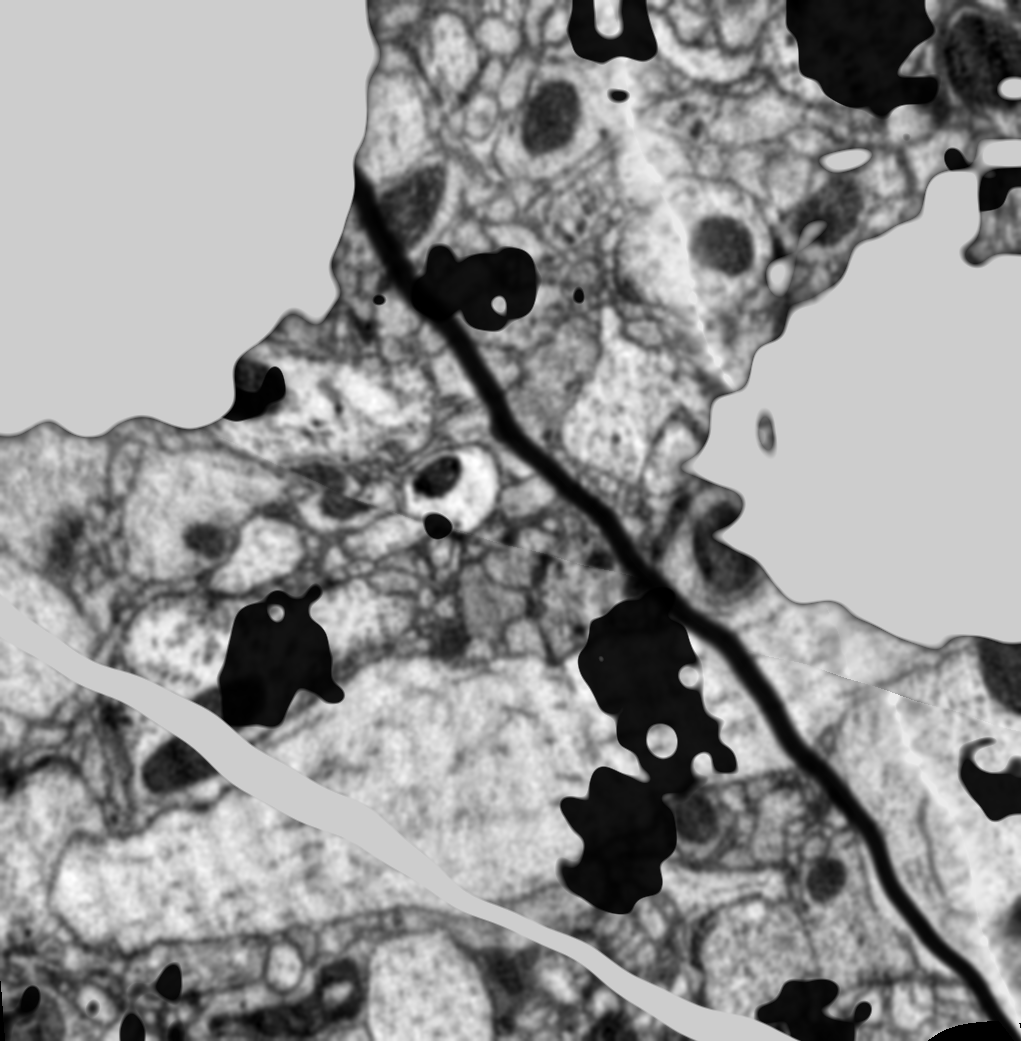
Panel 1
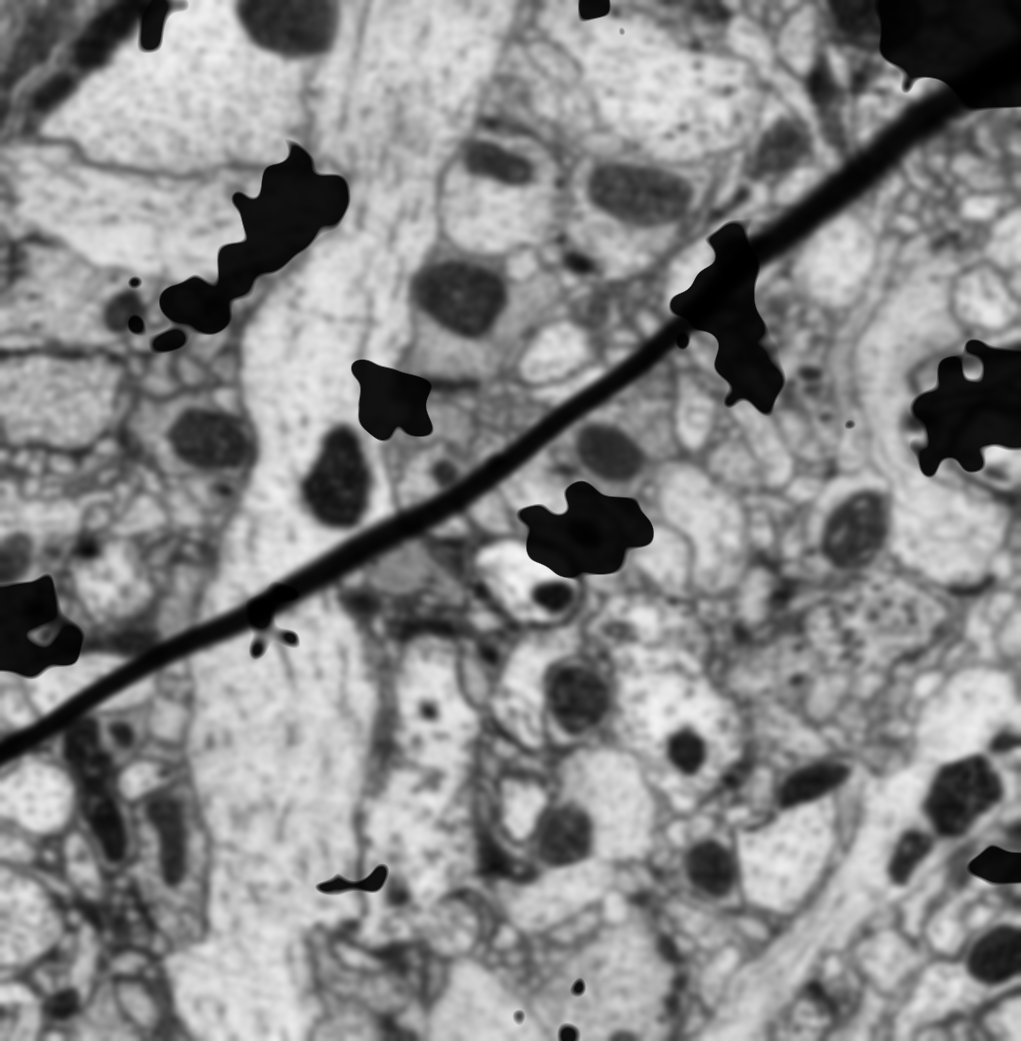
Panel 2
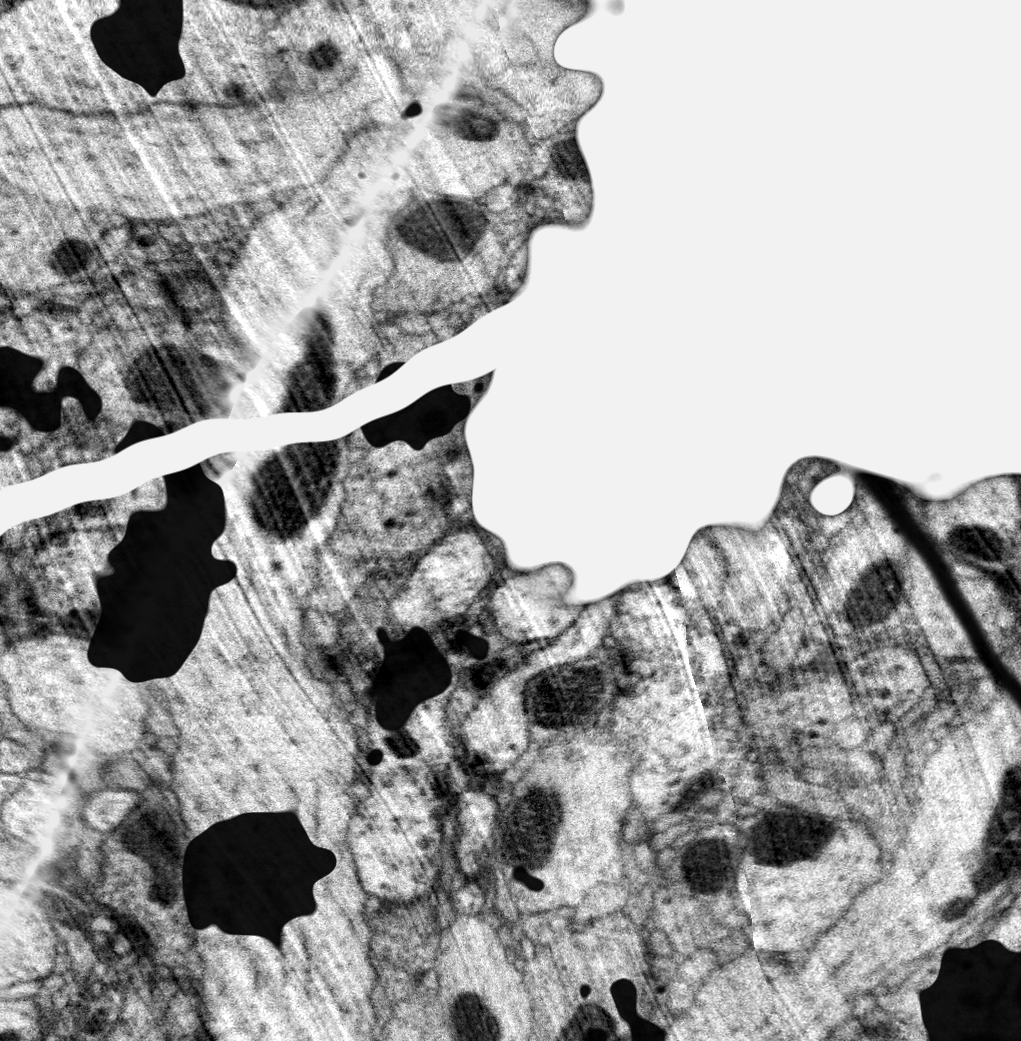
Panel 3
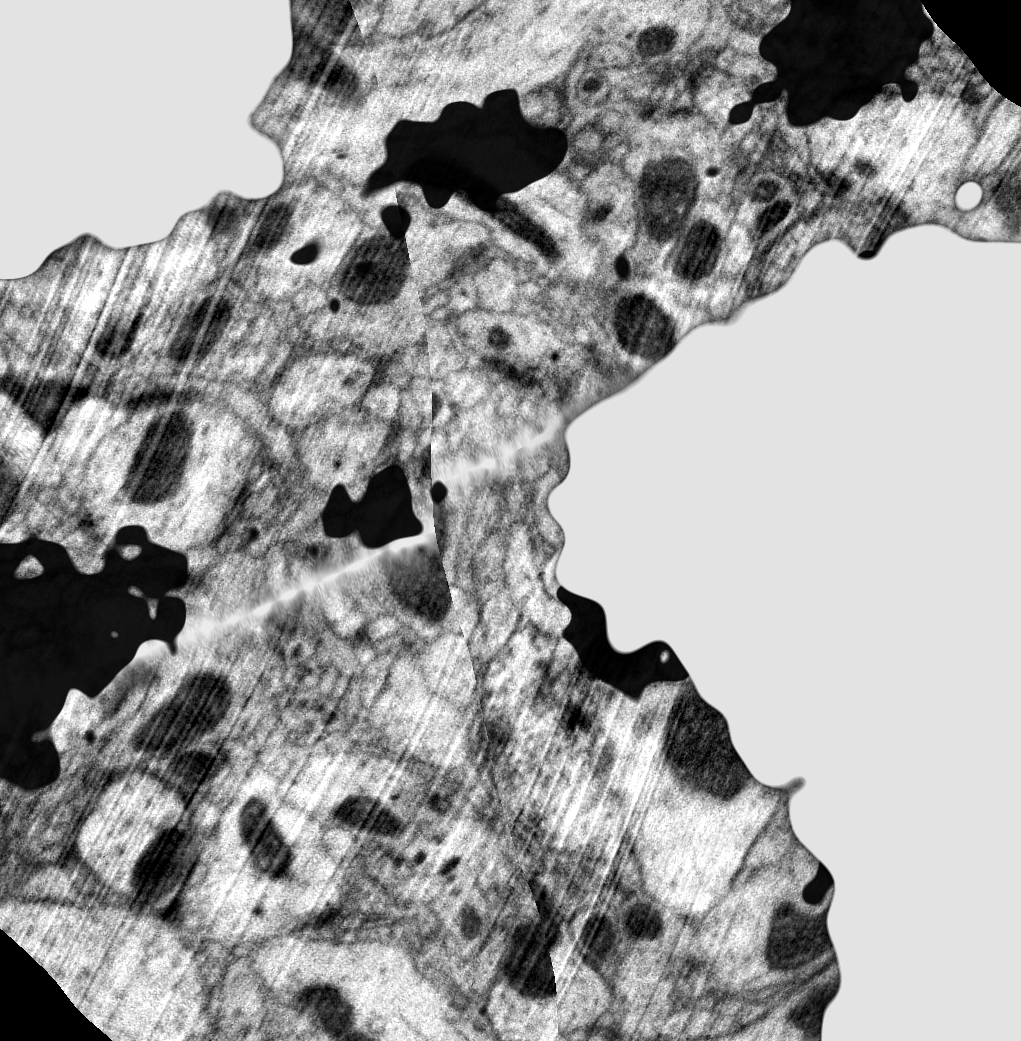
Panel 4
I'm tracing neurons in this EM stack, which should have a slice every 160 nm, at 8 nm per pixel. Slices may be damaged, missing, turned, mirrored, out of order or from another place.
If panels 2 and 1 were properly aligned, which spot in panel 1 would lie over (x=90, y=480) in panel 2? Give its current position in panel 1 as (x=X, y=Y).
(x=678, y=942)

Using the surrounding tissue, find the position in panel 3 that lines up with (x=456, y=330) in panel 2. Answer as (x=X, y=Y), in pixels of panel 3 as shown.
(x=442, y=266)

